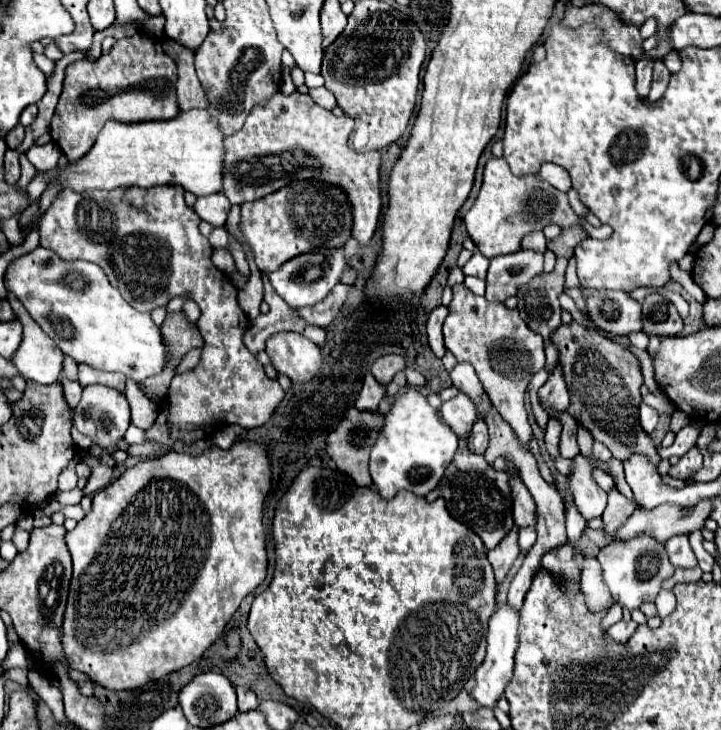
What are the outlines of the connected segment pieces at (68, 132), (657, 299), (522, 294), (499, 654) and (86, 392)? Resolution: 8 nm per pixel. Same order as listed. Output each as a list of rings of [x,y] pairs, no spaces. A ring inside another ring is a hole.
[[[165,55],[165,99],[161,95],[153,95],[153,91],[141,91],[149,87],[125,87],[125,91],[105,91],[101,87],[101,75],[97,75],[97,67],[101,63],[75,61],[65,69],[63,91],[59,95],[59,103],[51,121],[51,137],[67,155],[69,161],[81,159],[95,143],[99,131],[109,119],[121,123],[139,123],[139,121],[163,121],[171,119],[179,113],[175,83],[177,83],[177,67],[171,57]]]
[[[649,295],[643,299],[643,333],[659,337],[675,337],[683,331],[683,319],[675,305],[661,295]]]
[[[559,257],[553,273],[541,273],[517,291],[517,311],[529,329],[543,335],[545,341],[549,341],[551,333],[561,325],[559,295],[563,293],[565,267],[567,259]]]
[[[503,605],[495,611],[495,615],[489,621],[489,635],[487,635],[487,655],[485,661],[481,663],[481,667],[477,667],[477,671],[473,673],[475,685],[471,687],[471,697],[479,703],[479,707],[487,707],[493,709],[499,701],[499,697],[503,695],[503,689],[507,687],[507,683],[513,677],[513,655],[517,649],[517,627],[519,627],[519,613],[513,611],[509,605]]]
[[[85,387],[75,407],[73,425],[95,443],[111,445],[123,439],[129,421],[129,403],[121,391],[113,391],[111,387]]]

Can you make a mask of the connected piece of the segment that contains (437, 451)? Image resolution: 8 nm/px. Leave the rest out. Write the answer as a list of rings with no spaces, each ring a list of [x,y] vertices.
[[[407,389],[403,395],[397,397],[391,411],[385,415],[381,435],[371,449],[369,473],[373,477],[373,485],[383,495],[383,499],[393,499],[393,495],[401,489],[413,491],[415,495],[427,495],[441,481],[441,475],[451,463],[455,451],[455,431],[437,417],[437,411],[419,391]]]

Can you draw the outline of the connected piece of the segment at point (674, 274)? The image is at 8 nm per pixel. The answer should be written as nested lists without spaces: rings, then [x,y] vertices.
[[[677,262],[670,263],[671,279],[681,284],[681,286],[691,295],[696,301],[703,304],[705,301],[705,294],[702,289],[693,281],[691,273],[681,270]]]

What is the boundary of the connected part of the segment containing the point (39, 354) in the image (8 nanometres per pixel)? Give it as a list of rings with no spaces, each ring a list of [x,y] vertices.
[[[9,293],[7,301],[11,303],[17,319],[23,323],[23,341],[11,361],[27,381],[37,381],[41,385],[55,383],[63,369],[63,351],[29,317],[17,297]]]

